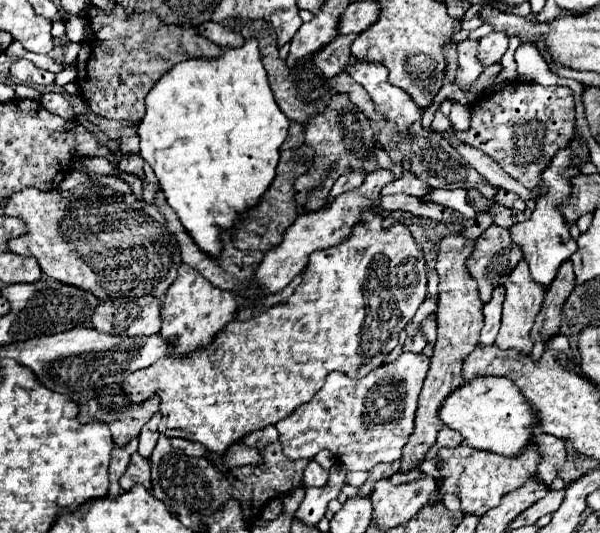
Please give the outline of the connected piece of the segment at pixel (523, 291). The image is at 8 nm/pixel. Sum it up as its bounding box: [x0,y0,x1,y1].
[495,261,545,355]

